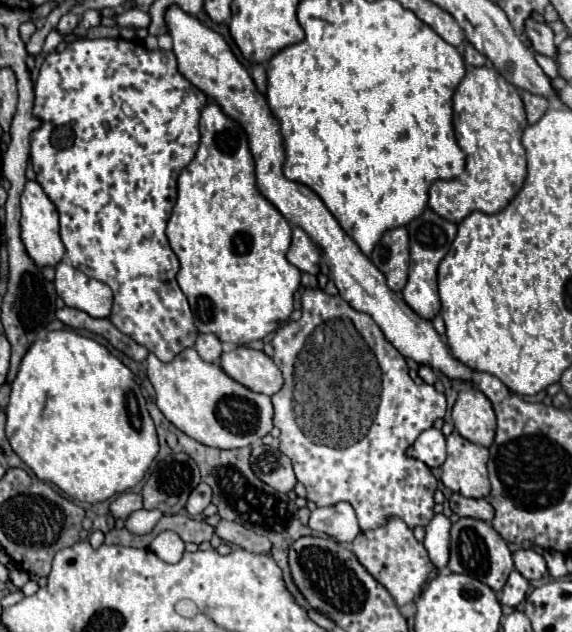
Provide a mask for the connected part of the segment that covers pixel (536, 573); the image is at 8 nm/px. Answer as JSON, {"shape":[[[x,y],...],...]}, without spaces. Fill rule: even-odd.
{"shape":[[[516,550],[514,554],[514,564],[516,570],[526,578],[526,580],[542,580],[546,574],[546,560],[536,554],[534,550]]]}

